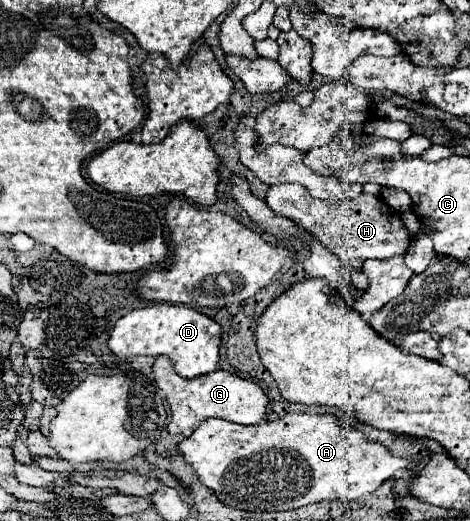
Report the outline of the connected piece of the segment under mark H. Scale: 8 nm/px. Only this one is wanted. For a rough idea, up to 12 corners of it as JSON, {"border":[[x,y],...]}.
{"border":[[301,184],[265,202],[369,284],[363,260],[397,258],[409,230],[381,196],[319,200]]}

